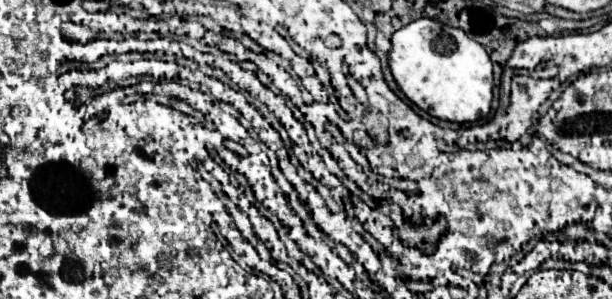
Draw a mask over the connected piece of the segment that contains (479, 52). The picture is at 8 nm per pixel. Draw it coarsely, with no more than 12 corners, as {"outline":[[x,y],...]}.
{"outline":[[462,29],[392,35],[400,91],[436,119],[490,113],[492,61]]}

